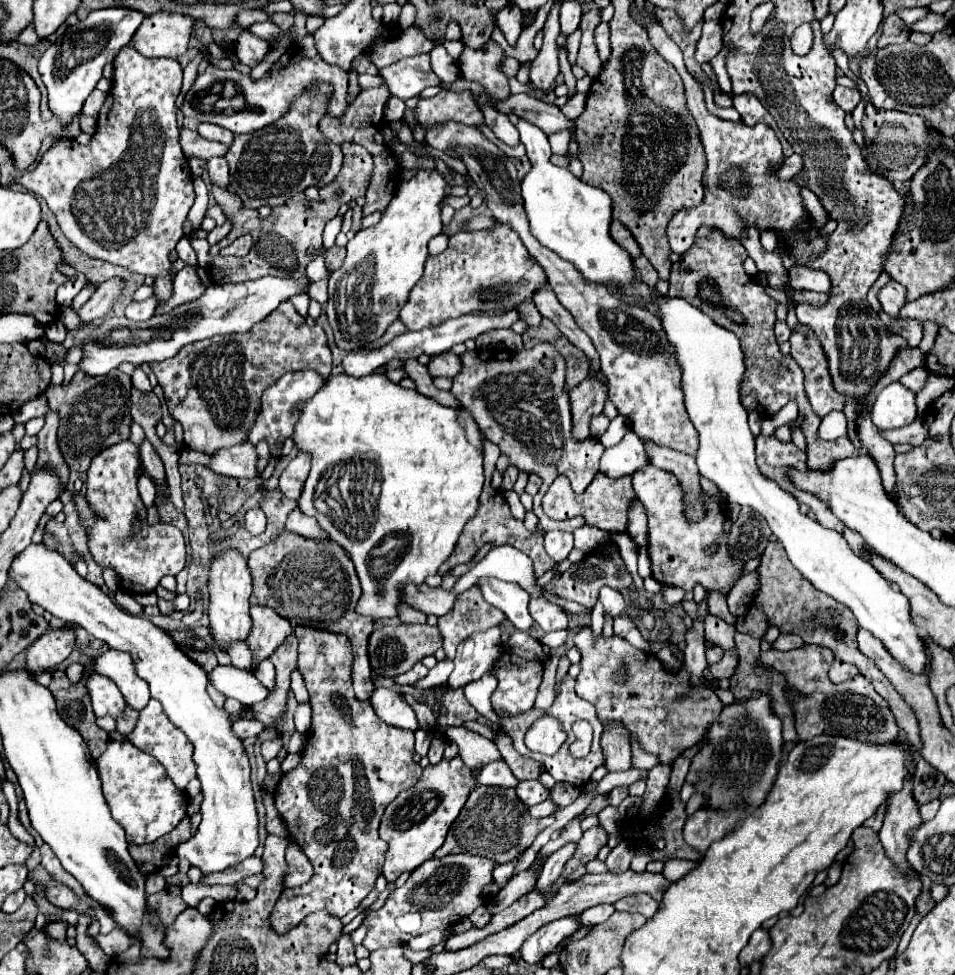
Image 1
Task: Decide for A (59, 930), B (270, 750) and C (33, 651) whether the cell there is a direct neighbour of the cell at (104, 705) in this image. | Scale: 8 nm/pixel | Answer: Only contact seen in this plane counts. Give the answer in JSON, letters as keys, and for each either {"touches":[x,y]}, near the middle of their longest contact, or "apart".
{"A":"apart","B":"apart","C":"apart"}

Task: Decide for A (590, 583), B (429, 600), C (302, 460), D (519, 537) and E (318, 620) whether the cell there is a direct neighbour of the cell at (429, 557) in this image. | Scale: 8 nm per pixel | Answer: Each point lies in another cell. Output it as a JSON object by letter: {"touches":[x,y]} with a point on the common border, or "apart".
{"A":"apart","B":{"touches":[407,585]},"C":{"touches":[308,472]},"D":{"touches":[476,508]},"E":{"touches":[358,579]}}

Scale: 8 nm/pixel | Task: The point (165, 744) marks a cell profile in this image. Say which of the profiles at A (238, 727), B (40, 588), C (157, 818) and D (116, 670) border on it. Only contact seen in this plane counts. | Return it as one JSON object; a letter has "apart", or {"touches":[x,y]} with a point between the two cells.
{"A":"apart","B":{"touches":[180,729]},"C":{"touches":[158,761]},"D":{"touches":[145,705]}}

